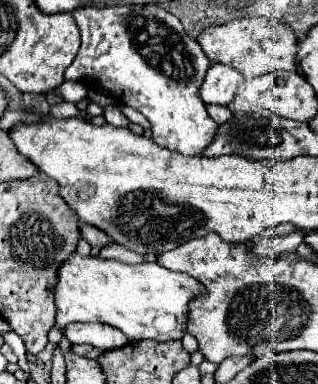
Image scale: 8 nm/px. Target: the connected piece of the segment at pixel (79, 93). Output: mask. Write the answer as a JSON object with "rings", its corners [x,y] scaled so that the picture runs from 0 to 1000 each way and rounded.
{"rings":[[[204,211],[192,227],[173,232],[204,263],[255,263],[274,253],[274,221],[267,216],[230,216],[230,211]]]}

